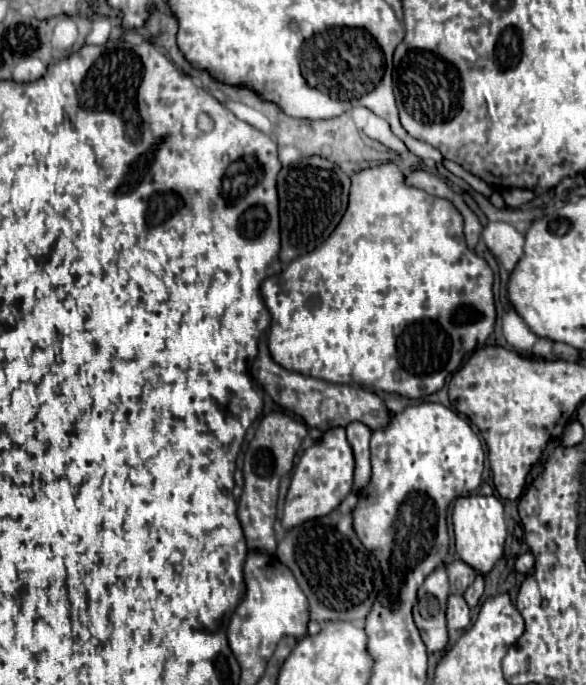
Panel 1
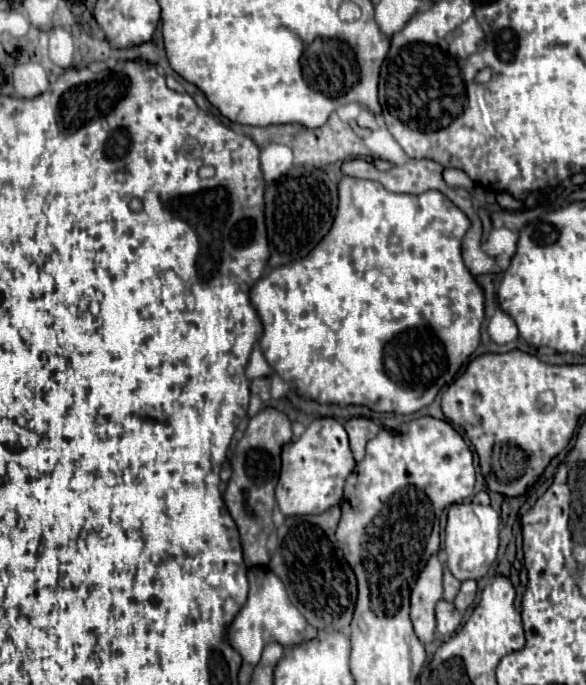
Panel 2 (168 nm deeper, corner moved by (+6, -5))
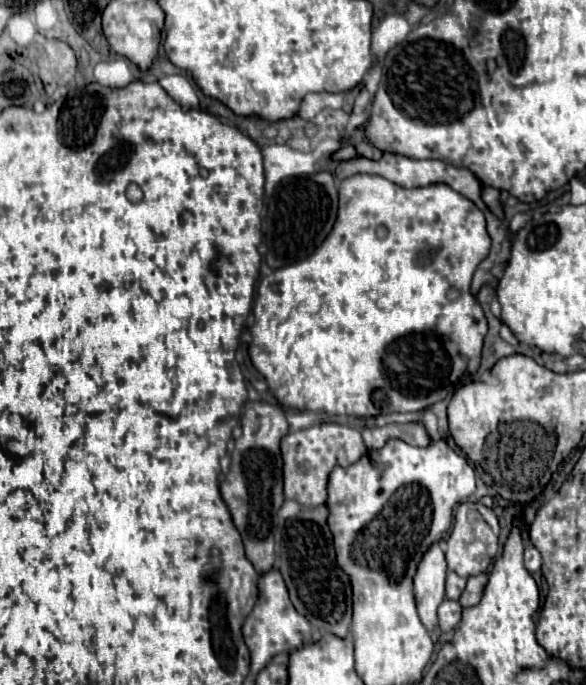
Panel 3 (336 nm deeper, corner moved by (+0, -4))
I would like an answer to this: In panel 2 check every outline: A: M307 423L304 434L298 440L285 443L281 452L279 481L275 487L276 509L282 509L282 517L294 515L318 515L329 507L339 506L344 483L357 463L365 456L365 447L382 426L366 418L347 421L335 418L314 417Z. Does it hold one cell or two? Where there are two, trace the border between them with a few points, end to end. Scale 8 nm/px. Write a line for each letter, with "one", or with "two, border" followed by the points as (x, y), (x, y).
A: two, border (343, 423), (349, 449), (357, 462)

